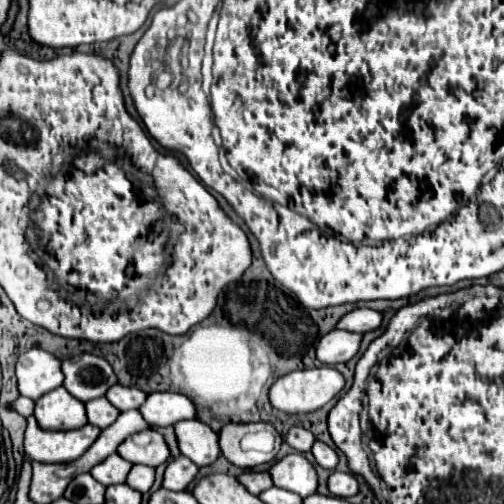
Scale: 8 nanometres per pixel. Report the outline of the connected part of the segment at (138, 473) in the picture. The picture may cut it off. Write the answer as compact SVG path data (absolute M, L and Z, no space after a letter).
M134 464L130 474L128 474L126 484L132 486L134 490L138 490L138 492L148 492L154 484L154 468L144 466L144 464Z

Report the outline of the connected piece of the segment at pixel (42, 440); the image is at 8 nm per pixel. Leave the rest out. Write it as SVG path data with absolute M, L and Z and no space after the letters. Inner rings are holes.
M28 418L26 434L24 434L24 450L30 460L44 464L64 464L78 460L100 436L100 428L86 424L78 430L44 430L38 426L36 418Z

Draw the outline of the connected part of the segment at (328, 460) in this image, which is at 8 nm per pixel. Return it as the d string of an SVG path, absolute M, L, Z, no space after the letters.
M316 442L316 444L312 446L312 454L314 454L314 460L316 460L322 468L326 468L326 470L330 470L330 472L338 466L338 454L336 454L336 450L330 448L330 446L324 444L324 442Z

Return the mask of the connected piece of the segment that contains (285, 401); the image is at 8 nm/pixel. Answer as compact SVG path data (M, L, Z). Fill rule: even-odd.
M332 366L294 370L290 374L284 374L282 378L278 378L272 384L272 388L270 388L270 402L272 402L274 408L278 408L282 412L290 412L290 414L314 412L314 410L322 408L324 404L328 404L334 396L338 396L340 390L344 388L344 384L346 384L344 376Z

